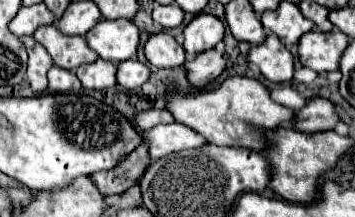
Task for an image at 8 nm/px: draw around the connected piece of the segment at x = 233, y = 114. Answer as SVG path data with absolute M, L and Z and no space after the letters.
M229 77L215 89L203 89L195 93L171 93L165 109L175 117L175 121L187 125L199 135L205 137L207 143L227 145L227 147L245 147L261 151L265 147L265 139L261 131L249 129L249 125L275 129L281 123L293 119L293 111L275 103L269 97L267 87L249 77Z

